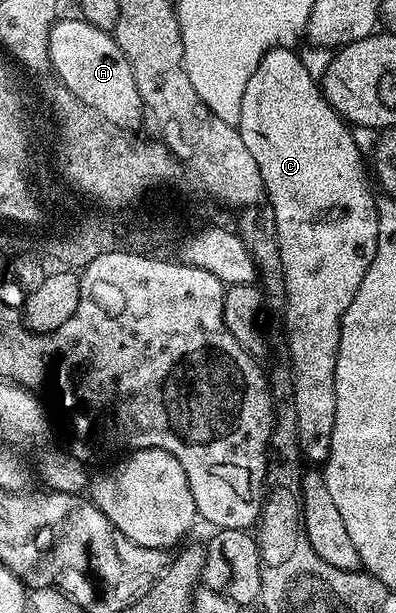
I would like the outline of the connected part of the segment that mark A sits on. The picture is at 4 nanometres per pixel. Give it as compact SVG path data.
M80 18L58 19L50 30L49 63L52 73L72 94L95 107L99 114L115 124L135 126L143 120L143 105L135 74L110 33L91 26Z

